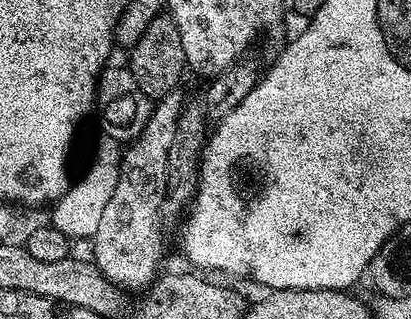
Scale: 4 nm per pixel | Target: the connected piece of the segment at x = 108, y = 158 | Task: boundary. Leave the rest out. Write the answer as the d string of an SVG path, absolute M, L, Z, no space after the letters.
M99 132L94 147L94 157L86 173L78 180L71 182L69 190L55 200L52 211L51 226L62 231L69 239L93 238L96 229L100 227L101 214L104 213L112 190L116 189L122 166L122 144L110 137L106 132Z

